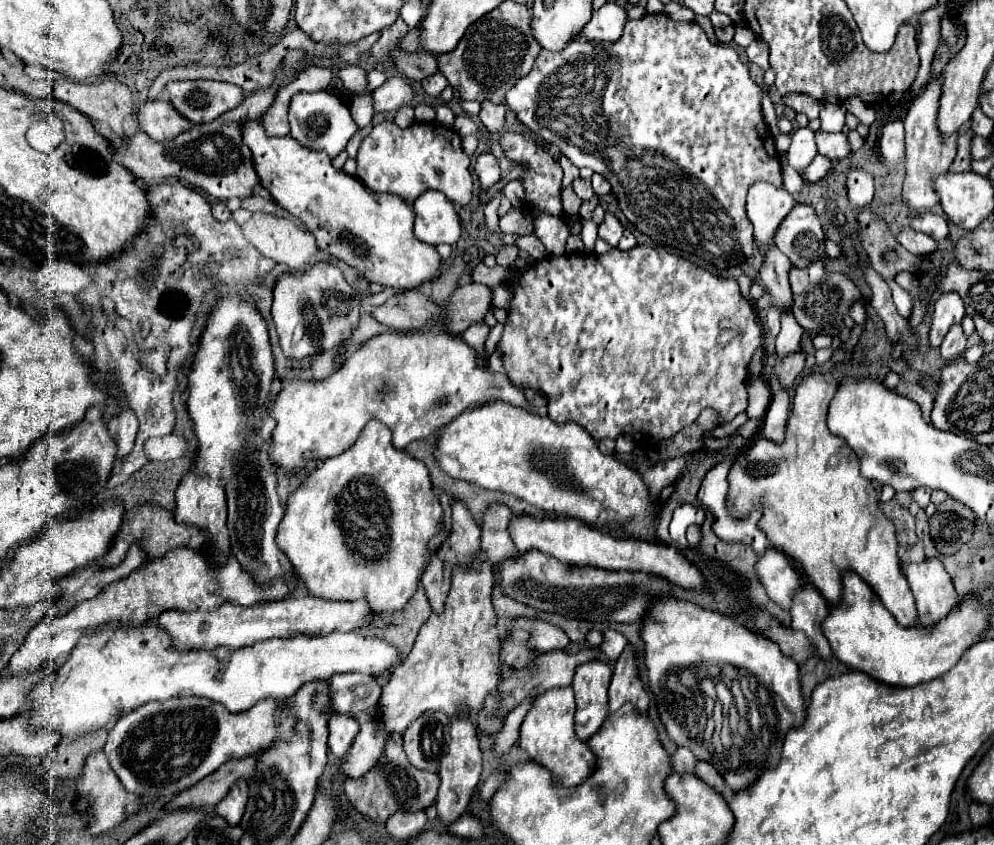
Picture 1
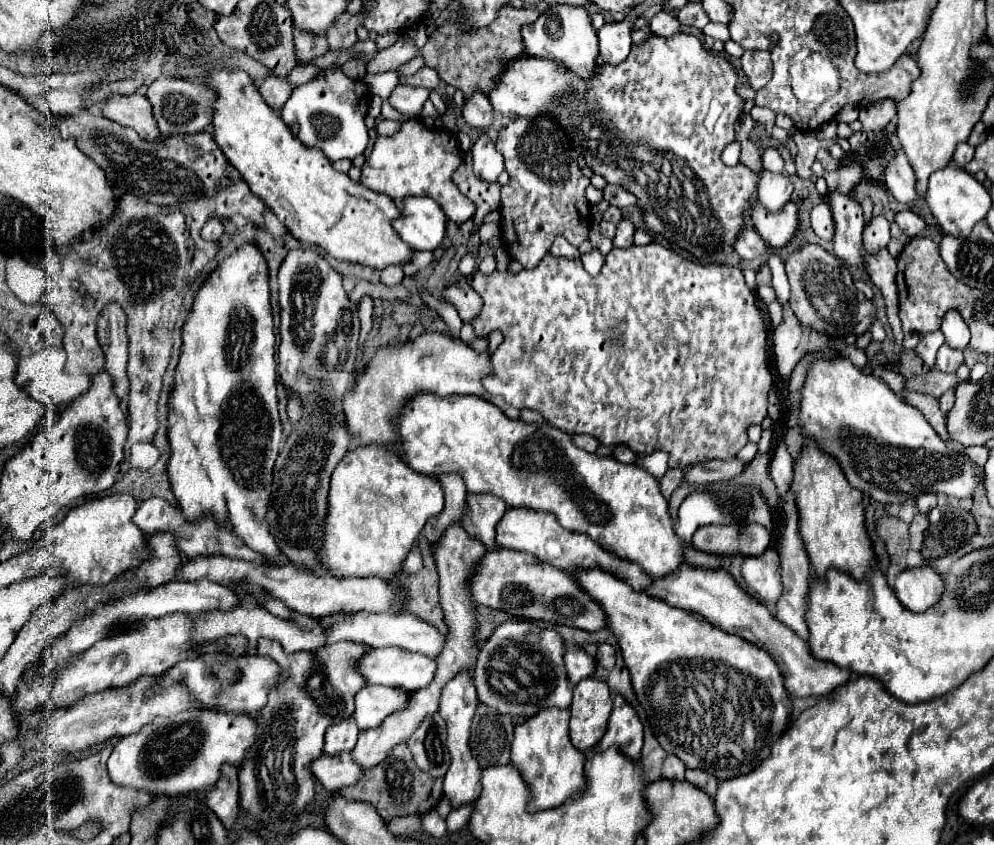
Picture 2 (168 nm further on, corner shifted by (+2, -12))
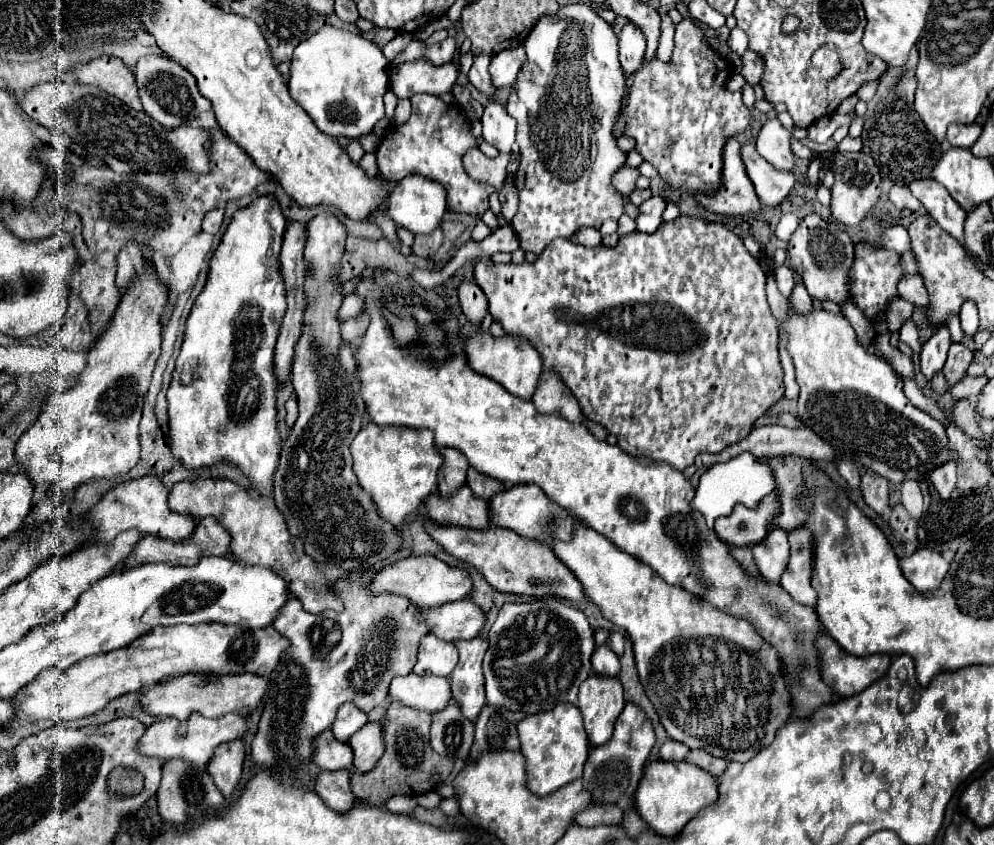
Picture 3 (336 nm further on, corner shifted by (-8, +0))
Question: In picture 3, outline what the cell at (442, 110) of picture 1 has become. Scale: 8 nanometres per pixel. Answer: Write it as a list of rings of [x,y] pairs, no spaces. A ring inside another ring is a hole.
[[[413,59],[397,67],[391,75],[391,91],[397,99],[409,99],[415,93],[445,95],[451,91],[459,71],[453,63],[433,65],[427,59]]]

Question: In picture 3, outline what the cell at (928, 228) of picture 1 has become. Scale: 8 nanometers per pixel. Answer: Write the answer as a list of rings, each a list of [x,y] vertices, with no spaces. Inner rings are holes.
[[[893,185],[889,189],[889,201],[897,207],[897,209],[909,209],[909,211],[917,211],[921,207],[919,199],[913,197],[913,193],[909,191],[907,185]]]

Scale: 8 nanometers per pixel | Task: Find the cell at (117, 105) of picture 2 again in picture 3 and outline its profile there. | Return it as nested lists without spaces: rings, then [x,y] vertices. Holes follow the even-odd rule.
[[[101,55],[97,59],[77,63],[71,73],[79,83],[97,85],[99,89],[103,89],[109,95],[115,95],[135,111],[141,111],[133,73],[123,65],[121,59]]]

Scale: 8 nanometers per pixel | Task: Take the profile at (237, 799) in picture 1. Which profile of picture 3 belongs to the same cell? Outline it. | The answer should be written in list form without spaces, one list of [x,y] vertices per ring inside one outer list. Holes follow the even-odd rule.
[[[239,739],[231,743],[223,743],[221,747],[215,749],[215,755],[211,757],[211,763],[207,763],[207,773],[213,777],[217,789],[229,799],[231,793],[235,791],[239,779],[241,779],[241,769],[243,769],[243,757],[245,749]]]

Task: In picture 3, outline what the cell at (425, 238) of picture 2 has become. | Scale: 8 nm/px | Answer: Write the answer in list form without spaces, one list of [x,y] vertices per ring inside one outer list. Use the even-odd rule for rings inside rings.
[[[409,175],[407,179],[401,179],[399,183],[395,183],[395,189],[391,191],[389,201],[387,201],[389,217],[397,225],[401,225],[413,233],[433,233],[437,229],[437,225],[441,223],[445,211],[447,211],[445,189],[439,183],[435,183],[433,179],[427,179],[423,175]]]

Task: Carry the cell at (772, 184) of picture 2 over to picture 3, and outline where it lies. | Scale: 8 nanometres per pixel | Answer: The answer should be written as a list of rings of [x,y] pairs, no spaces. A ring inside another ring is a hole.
[[[769,119],[757,135],[757,151],[773,163],[777,169],[793,169],[793,151],[791,151],[791,131],[781,125],[781,121]]]

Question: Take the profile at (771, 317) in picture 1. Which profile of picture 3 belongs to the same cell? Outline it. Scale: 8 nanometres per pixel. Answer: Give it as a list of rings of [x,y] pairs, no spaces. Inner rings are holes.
[[[779,265],[779,267],[775,267],[775,277],[777,277],[777,287],[779,287],[781,295],[789,297],[793,291],[793,285],[795,285],[793,269],[787,265]]]

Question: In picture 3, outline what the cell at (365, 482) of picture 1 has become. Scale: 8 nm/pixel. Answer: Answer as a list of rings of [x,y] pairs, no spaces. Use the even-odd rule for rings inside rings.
[[[367,423],[351,443],[353,471],[361,487],[373,497],[381,517],[401,527],[405,517],[417,513],[423,501],[437,489],[437,471],[443,457],[435,451],[431,431],[411,431],[409,427],[381,427]]]

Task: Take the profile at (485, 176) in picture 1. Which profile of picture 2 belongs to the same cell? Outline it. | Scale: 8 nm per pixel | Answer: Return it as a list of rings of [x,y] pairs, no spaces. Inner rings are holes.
[[[481,133],[477,143],[473,145],[471,153],[473,153],[475,175],[481,177],[483,181],[489,181],[489,183],[497,181],[499,173],[503,171],[503,155],[495,149],[495,145],[487,137],[487,133]]]

